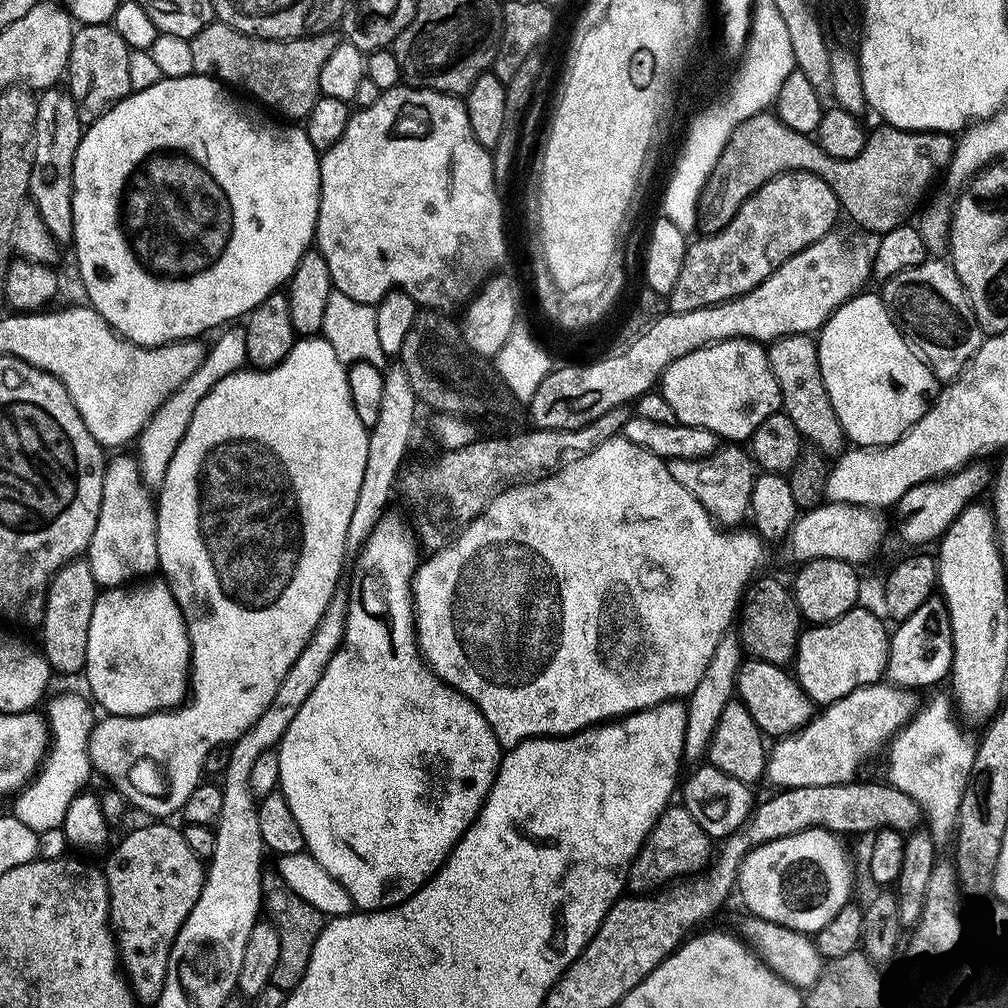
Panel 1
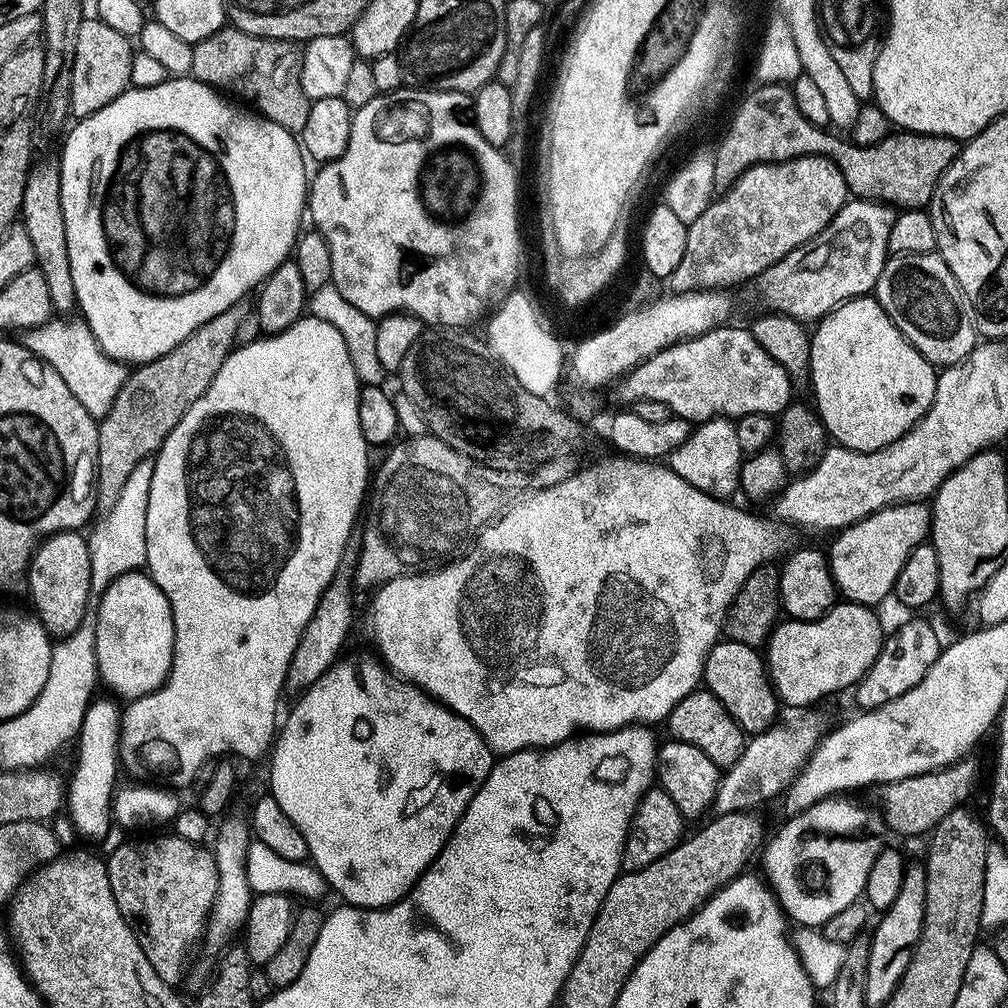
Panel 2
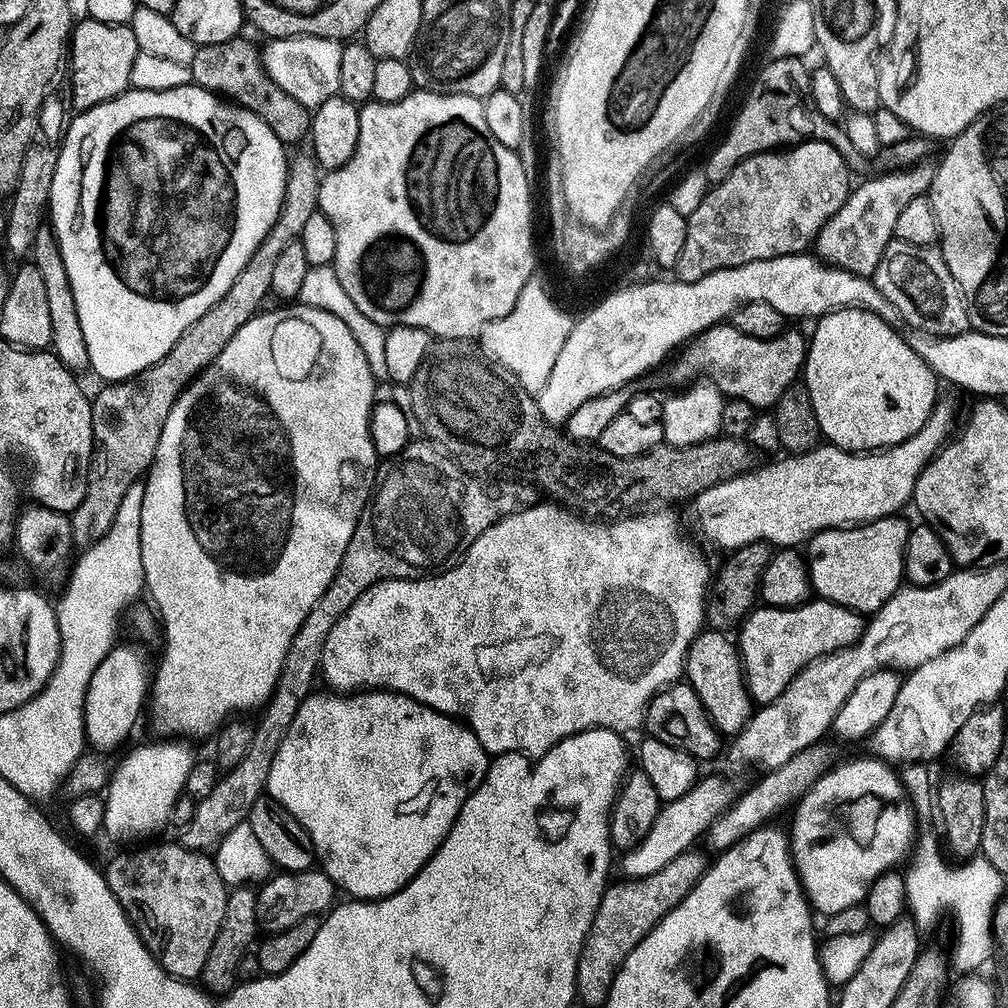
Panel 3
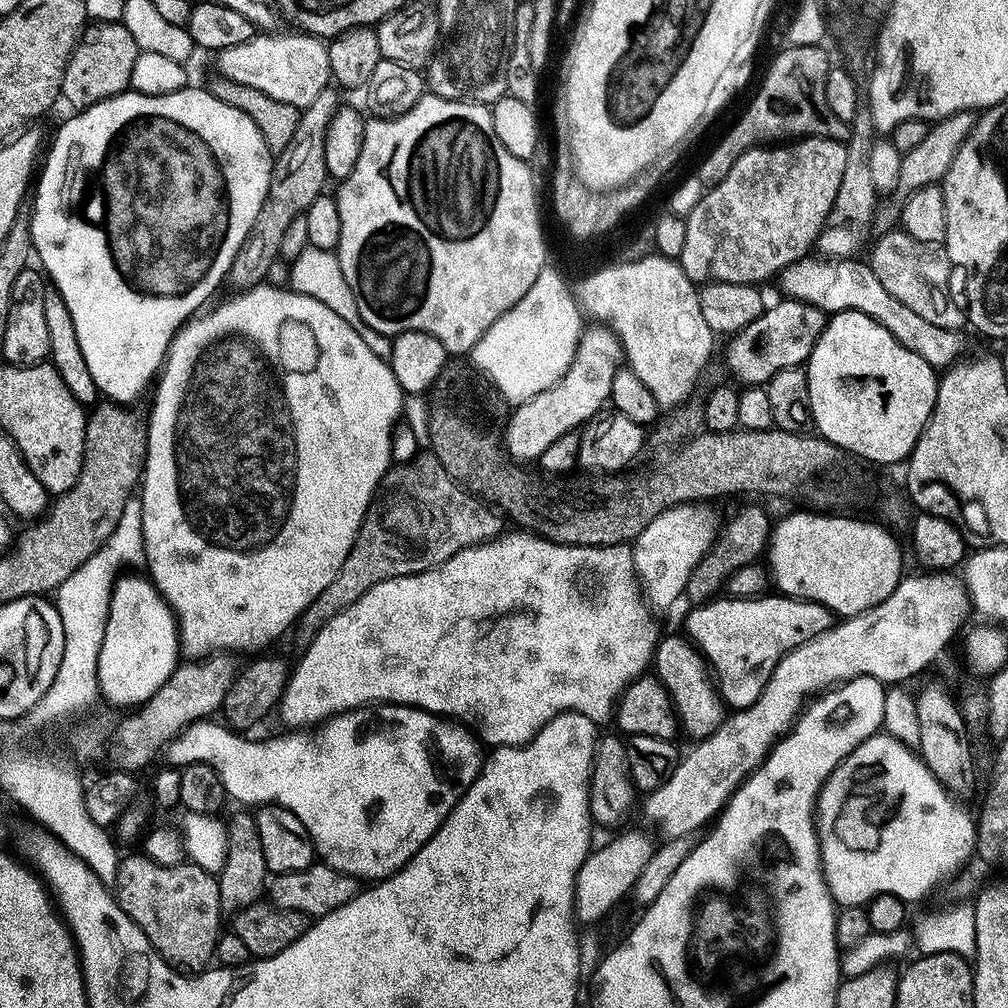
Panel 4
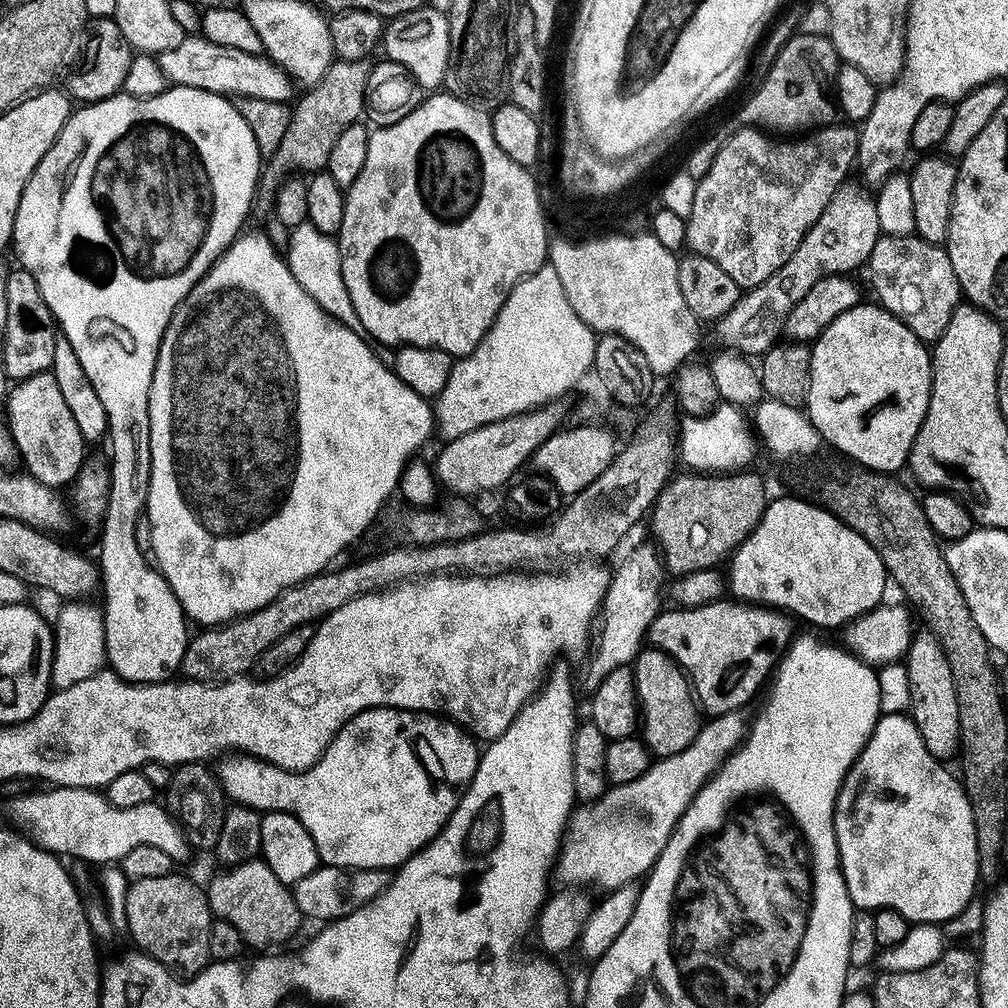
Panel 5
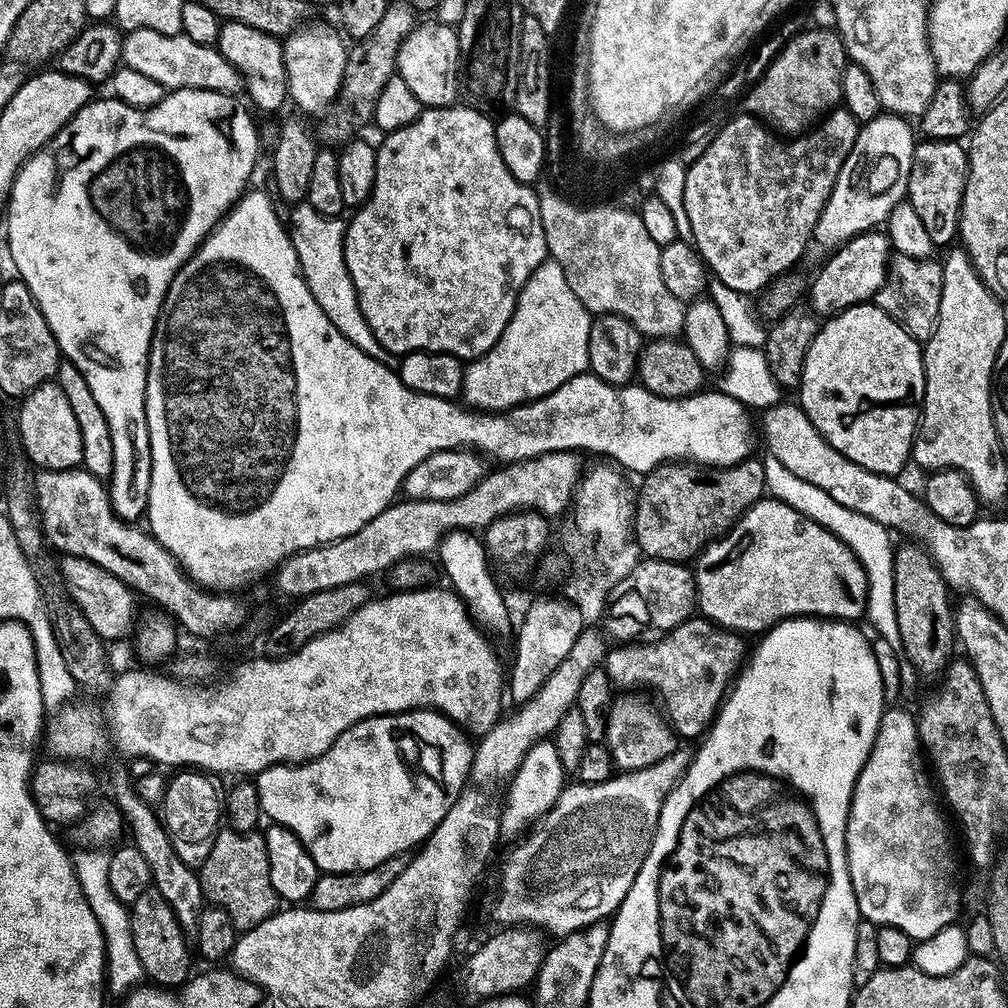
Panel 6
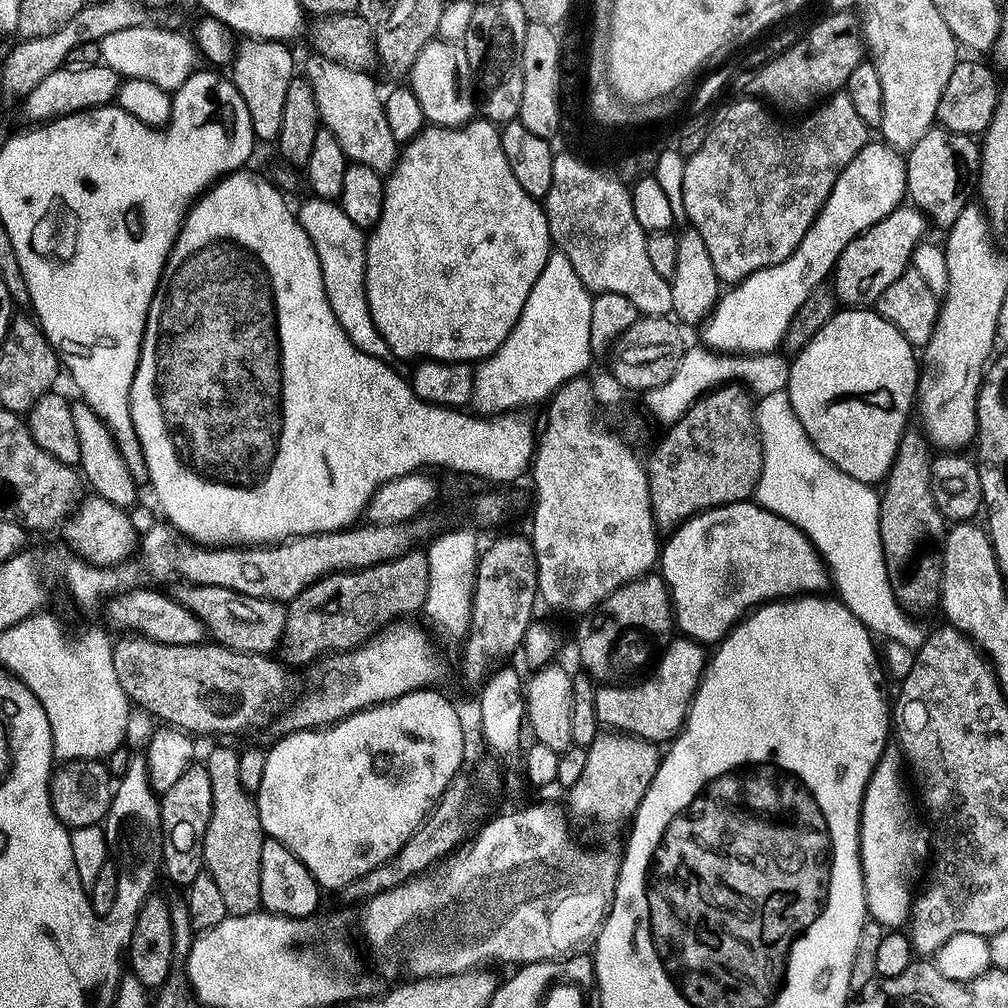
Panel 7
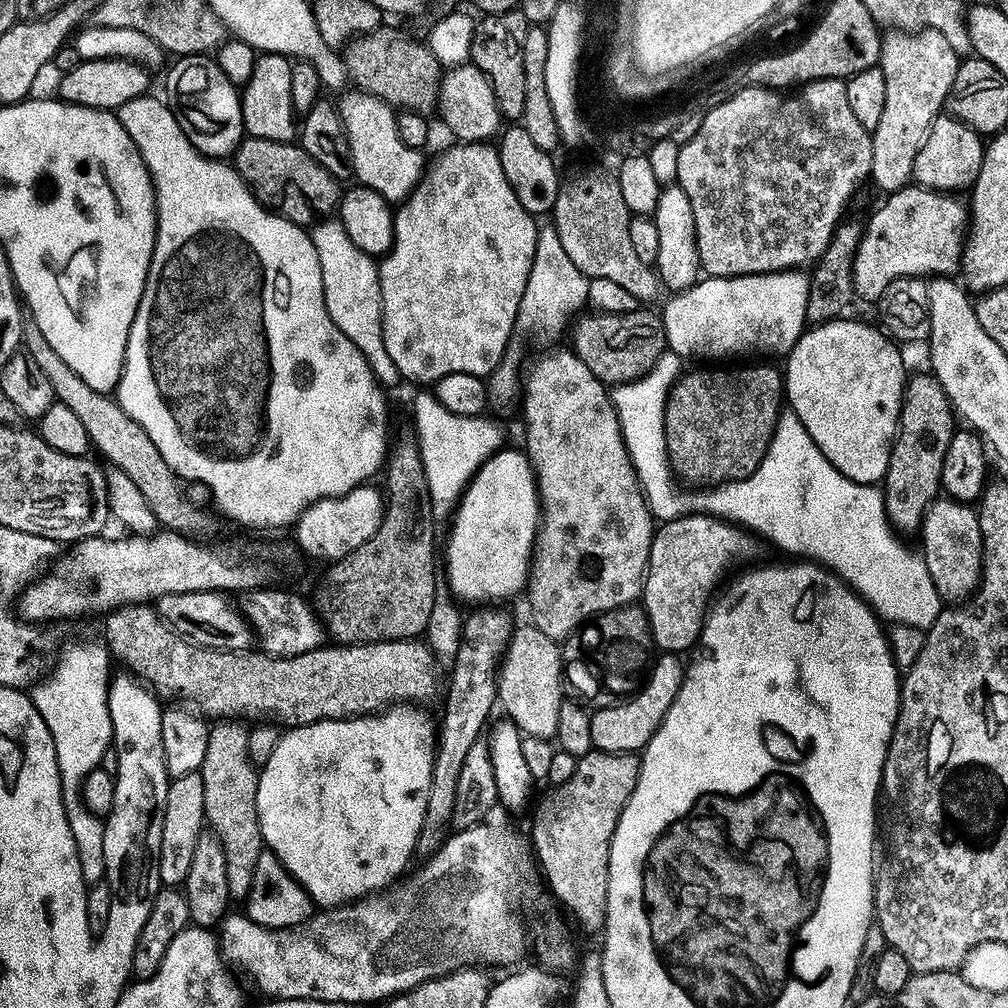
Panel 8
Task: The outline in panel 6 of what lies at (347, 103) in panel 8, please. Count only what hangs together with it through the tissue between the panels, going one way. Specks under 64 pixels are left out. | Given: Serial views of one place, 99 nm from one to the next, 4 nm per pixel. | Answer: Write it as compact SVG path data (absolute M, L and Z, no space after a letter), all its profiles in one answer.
M301 27L291 33L283 41L284 65L286 66L286 78L288 79L288 100L296 103L304 112L320 112L328 103L335 101L340 94L340 84L344 80L346 70L346 58L348 48L332 32L324 28Z

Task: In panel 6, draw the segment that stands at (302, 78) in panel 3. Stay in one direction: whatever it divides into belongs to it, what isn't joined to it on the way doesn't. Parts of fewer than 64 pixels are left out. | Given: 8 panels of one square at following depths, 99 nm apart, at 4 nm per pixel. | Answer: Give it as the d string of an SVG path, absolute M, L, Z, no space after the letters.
M139 28L127 33L120 45L120 59L123 67L138 70L138 74L146 74L146 78L154 78L166 90L178 88L205 88L211 92L239 93L242 88L242 77L215 47L190 42L182 34L167 36L158 34L156 30Z

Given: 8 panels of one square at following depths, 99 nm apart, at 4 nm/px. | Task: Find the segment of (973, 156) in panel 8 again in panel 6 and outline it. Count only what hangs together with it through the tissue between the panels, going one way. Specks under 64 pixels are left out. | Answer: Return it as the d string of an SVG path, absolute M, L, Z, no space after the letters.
M921 139L912 155L906 203L914 206L933 246L951 245L960 230L960 207L968 181L968 149L960 140Z

